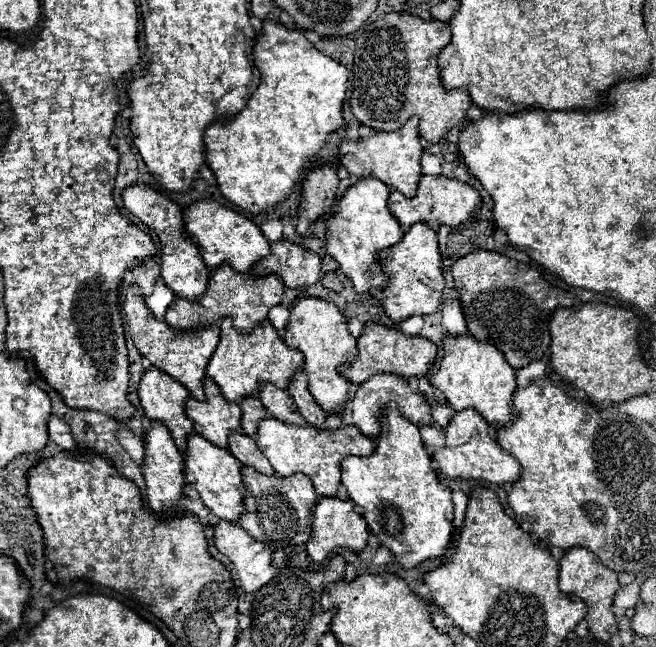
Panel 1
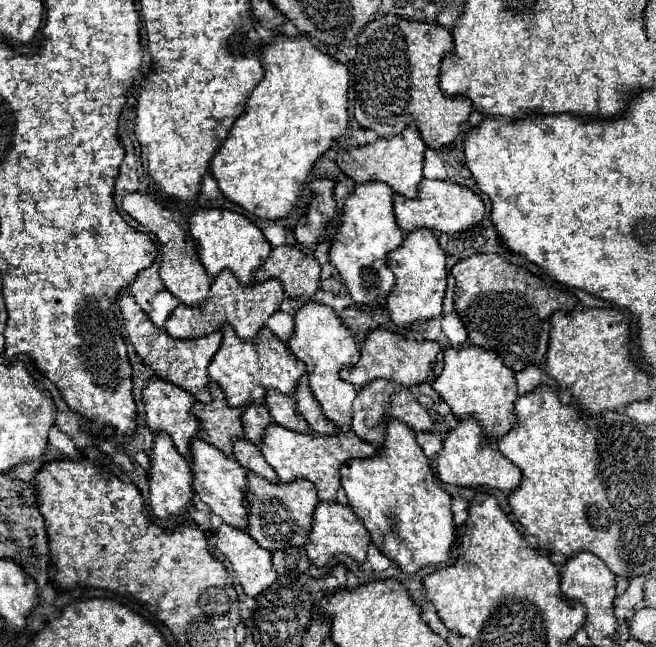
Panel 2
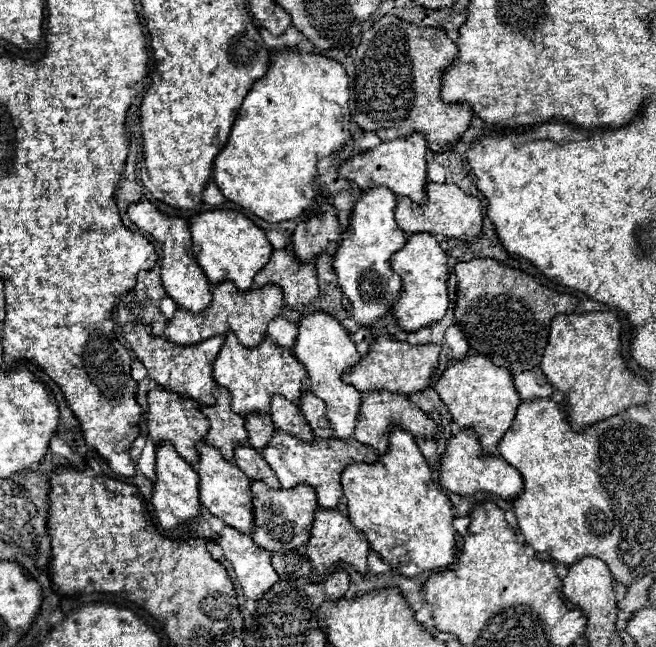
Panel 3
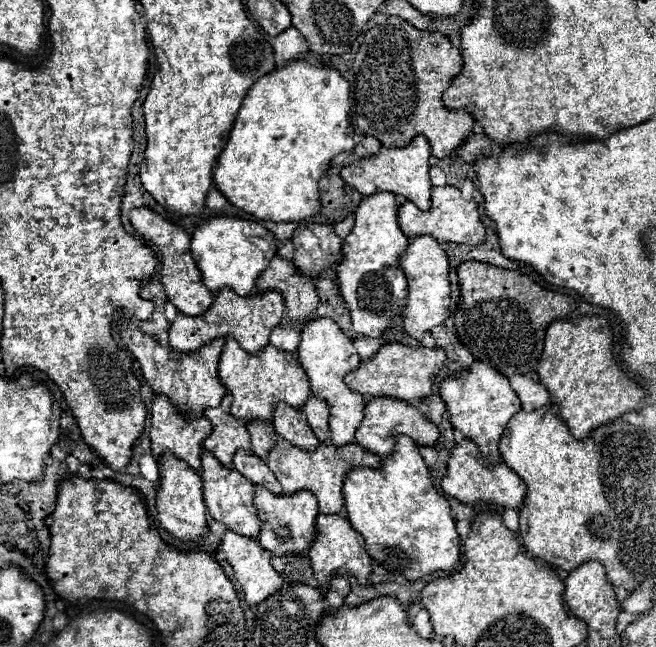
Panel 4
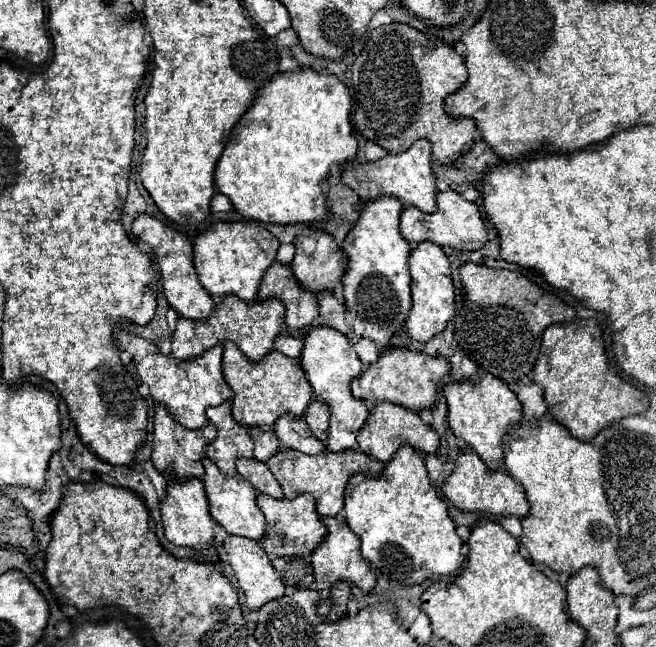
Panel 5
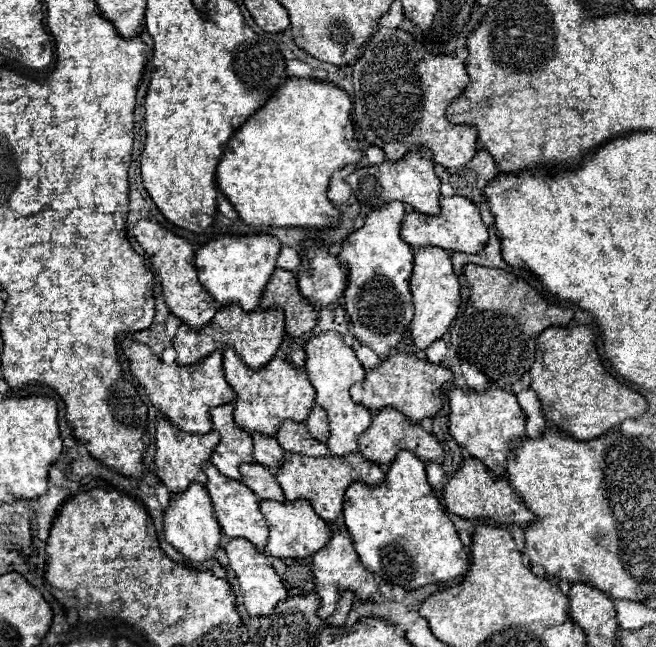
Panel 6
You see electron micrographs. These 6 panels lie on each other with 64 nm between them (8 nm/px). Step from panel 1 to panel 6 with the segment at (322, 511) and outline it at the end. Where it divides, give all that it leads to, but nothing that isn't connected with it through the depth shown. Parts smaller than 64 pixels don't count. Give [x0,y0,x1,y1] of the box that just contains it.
[312,524,378,618]

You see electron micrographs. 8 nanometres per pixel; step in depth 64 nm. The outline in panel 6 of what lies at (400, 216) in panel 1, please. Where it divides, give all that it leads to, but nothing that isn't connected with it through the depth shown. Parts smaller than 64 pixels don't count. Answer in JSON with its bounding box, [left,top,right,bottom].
[400,196,488,254]

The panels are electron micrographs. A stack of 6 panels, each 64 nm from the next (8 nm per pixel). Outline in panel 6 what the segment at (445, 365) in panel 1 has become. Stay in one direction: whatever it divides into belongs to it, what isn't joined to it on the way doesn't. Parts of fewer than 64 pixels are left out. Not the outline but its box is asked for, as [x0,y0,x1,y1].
[448,382,526,476]

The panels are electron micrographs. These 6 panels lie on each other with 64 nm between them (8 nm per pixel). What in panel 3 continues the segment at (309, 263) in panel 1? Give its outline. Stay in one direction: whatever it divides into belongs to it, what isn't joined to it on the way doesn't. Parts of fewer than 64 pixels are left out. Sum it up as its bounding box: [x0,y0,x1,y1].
[254,248,320,308]

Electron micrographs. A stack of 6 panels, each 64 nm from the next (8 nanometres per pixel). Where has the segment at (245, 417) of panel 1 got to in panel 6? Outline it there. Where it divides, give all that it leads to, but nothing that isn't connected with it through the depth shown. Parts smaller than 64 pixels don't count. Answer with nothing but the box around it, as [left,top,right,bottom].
[252,434,284,470]

